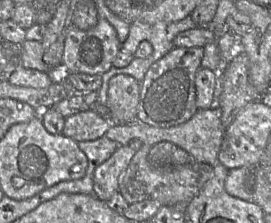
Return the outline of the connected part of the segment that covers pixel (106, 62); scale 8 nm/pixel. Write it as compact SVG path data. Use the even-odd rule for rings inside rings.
M99 18L97 24L86 31L71 24L65 38L62 75L102 75L113 67L121 46L115 28L106 19Z

